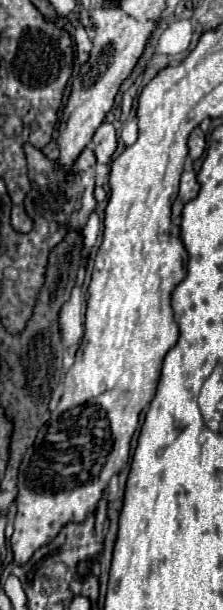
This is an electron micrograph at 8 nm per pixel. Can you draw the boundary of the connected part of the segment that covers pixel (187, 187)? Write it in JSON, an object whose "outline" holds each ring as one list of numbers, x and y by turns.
{"outline":[[187,169,183,175,181,175,181,189,179,189,179,195,173,203,173,223,179,225,181,223,181,211,185,207,185,203,193,201,199,193,199,181,197,181,197,173,193,169]]}

